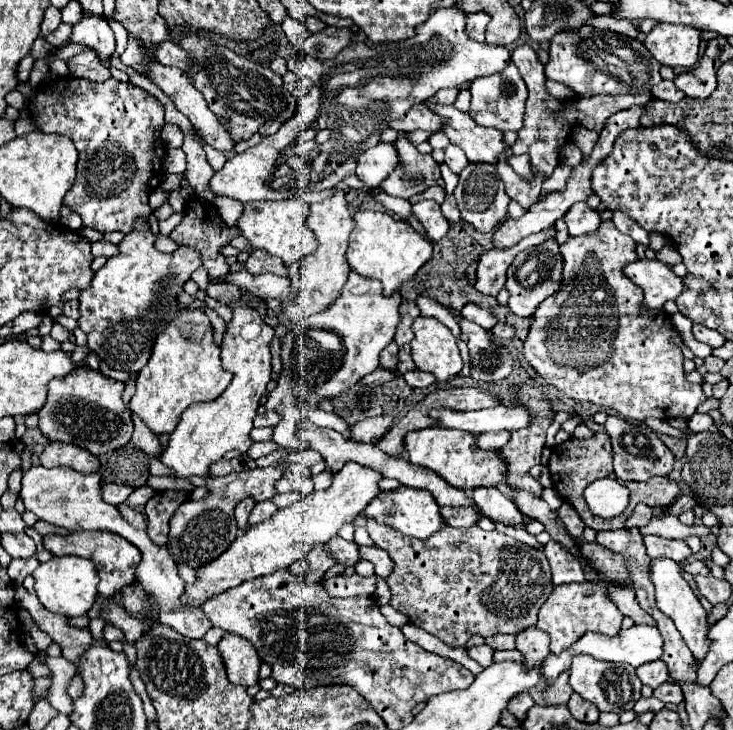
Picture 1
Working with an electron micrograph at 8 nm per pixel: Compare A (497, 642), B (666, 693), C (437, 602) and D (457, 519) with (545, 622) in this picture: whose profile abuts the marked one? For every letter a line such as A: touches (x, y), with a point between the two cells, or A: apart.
A: apart
B: apart
C: touches (543, 604)
D: apart

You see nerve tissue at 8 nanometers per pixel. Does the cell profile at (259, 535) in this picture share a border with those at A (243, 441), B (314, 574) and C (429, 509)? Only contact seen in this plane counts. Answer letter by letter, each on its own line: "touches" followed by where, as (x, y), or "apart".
A: apart
B: touches (314, 546)
C: touches (369, 502)

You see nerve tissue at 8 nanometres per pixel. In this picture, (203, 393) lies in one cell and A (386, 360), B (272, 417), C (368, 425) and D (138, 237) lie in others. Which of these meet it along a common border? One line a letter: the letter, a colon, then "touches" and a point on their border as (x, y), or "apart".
A: apart
B: apart
C: apart
D: touches (156, 336)

